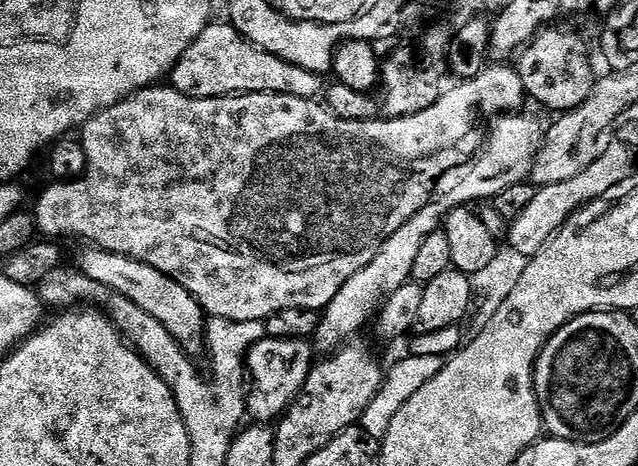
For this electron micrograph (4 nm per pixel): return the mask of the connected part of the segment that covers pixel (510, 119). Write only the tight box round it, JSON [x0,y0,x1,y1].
[311,111,543,355]

